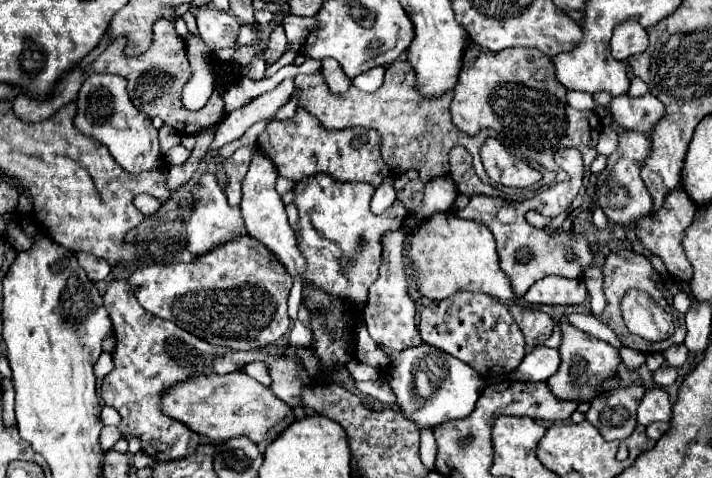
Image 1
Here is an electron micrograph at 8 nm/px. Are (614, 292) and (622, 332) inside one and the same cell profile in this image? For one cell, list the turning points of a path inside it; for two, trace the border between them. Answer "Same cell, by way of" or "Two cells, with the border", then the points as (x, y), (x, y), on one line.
Same cell, by way of (614, 312)

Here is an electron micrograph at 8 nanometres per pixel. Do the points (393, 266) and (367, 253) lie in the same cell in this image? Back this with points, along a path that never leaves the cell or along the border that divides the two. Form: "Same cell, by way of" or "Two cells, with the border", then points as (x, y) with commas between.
Two cells, with the border (380, 345), (372, 340), (363, 319), (363, 311), (368, 303), (370, 288), (379, 278), (379, 269), (383, 264), (384, 236), (387, 233), (403, 228)

